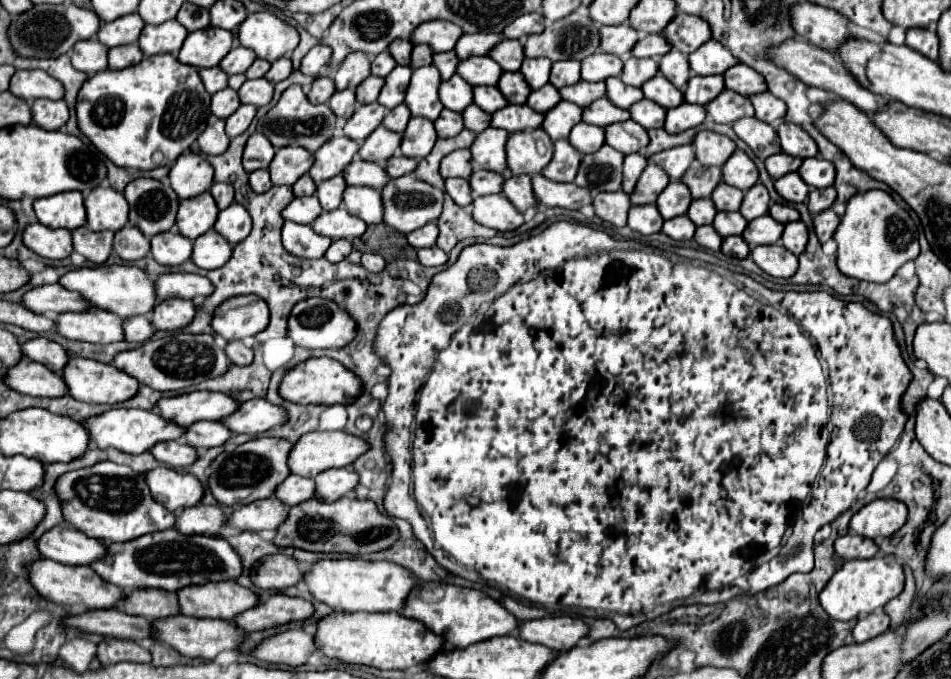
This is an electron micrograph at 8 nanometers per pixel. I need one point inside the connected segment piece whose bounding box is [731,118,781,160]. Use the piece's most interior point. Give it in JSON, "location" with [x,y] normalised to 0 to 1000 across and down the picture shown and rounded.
{"location":[799,202]}

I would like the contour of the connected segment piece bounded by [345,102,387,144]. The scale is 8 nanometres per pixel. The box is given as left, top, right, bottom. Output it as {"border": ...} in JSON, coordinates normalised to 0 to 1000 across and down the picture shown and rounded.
{"border":[[[390,150],[384,156],[377,156],[371,171],[365,177],[363,183],[363,197],[373,206],[373,209],[382,209],[403,177],[403,171],[407,168],[407,159],[403,159],[399,150]]]}

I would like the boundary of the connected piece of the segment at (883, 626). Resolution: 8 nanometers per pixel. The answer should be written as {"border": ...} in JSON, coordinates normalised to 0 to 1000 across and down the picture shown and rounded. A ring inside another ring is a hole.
{"border":[[[920,901],[916,907],[901,913],[901,922],[897,925],[897,940],[899,946],[912,946],[933,928],[935,928],[935,907],[931,901]]]}

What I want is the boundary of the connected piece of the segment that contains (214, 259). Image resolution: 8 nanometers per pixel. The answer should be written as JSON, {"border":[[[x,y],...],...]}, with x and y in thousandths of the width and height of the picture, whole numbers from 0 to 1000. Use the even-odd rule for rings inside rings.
{"border":[[[226,339],[216,342],[213,348],[203,353],[203,374],[201,374],[201,386],[209,395],[216,398],[224,398],[234,392],[241,380],[243,380],[245,362]]]}

